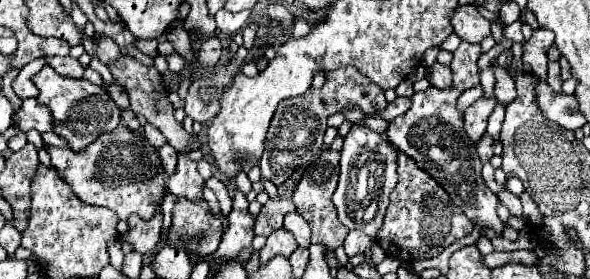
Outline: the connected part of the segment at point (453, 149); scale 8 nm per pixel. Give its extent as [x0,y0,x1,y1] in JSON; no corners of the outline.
[386,41,502,235]

